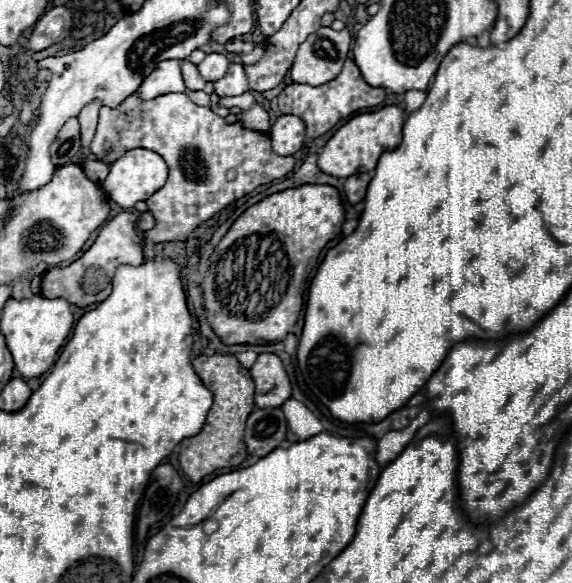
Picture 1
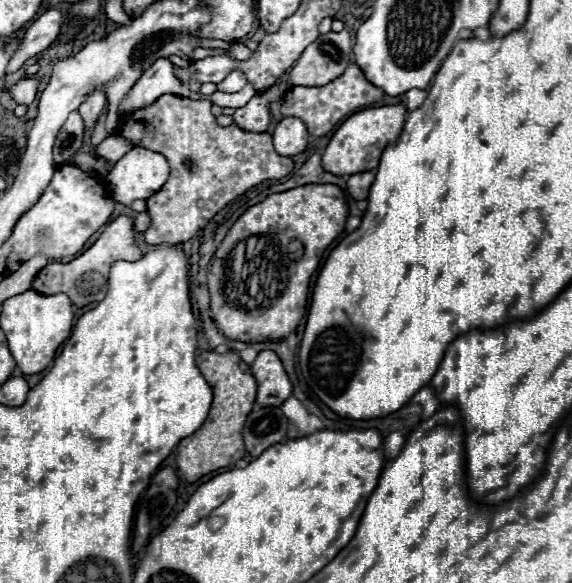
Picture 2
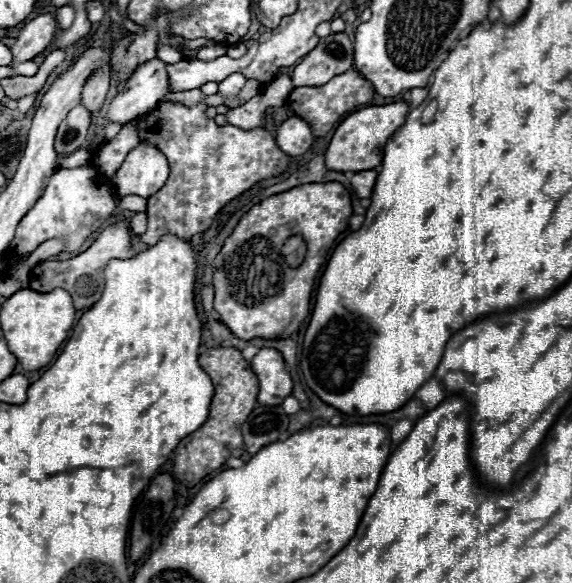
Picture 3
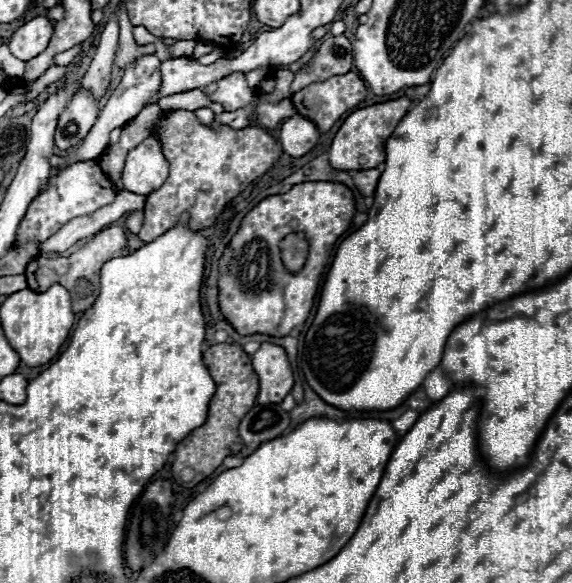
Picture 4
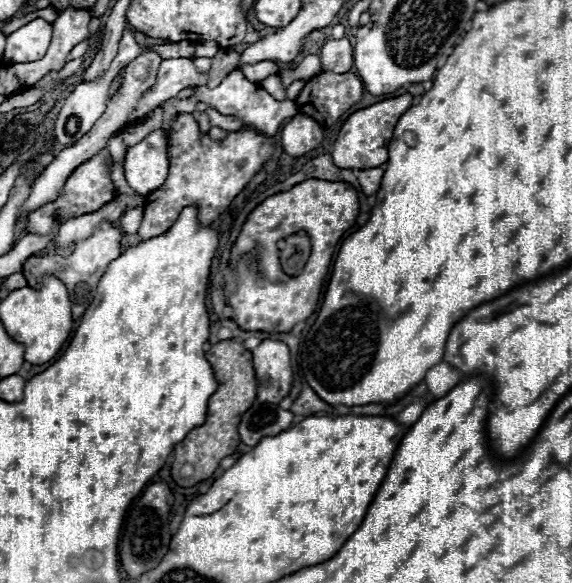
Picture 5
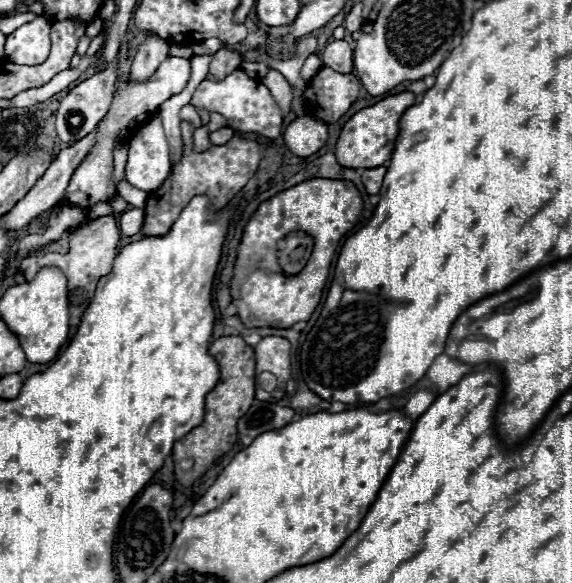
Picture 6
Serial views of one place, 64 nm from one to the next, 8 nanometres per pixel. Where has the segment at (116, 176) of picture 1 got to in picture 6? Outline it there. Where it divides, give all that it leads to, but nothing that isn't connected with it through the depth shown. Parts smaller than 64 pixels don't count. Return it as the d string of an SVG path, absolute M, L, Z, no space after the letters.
M156 112L152 120L130 140L126 180L138 190L152 192L164 184L170 170L168 142L160 114Z

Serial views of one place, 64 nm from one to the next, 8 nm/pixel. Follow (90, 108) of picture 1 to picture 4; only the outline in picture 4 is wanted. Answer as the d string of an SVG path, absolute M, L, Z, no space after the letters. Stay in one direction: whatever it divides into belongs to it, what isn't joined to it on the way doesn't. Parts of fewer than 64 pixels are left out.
M116 14L110 16L104 32L100 34L100 44L98 50L88 66L88 72L82 78L82 88L94 92L94 96L102 98L108 84L110 84L110 68L112 68L112 60L118 48L118 20Z

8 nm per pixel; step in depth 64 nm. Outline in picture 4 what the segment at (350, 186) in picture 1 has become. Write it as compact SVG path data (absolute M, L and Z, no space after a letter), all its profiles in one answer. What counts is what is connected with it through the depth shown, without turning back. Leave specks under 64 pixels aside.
M372 168L372 170L360 170L354 174L354 182L358 186L358 190L362 192L362 196L374 196L378 178L380 178L380 168Z

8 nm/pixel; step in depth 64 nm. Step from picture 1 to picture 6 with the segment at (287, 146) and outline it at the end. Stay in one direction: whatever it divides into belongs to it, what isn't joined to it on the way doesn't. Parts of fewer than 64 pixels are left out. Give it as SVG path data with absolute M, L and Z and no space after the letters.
M300 116L286 128L284 140L296 156L312 156L326 144L328 126L318 118Z

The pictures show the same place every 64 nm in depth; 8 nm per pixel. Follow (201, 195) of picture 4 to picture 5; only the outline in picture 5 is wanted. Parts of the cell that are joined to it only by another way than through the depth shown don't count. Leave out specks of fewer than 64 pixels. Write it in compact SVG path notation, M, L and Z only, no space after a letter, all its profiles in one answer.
M180 114L174 122L174 130L170 132L168 178L158 190L146 196L144 220L138 234L142 240L164 234L178 220L180 212L190 204L198 204L198 218L202 224L212 224L230 206L232 198L236 198L240 190L254 178L254 174L262 170L272 152L274 146L270 144L270 138L254 130L230 132L222 142L214 142L208 136L200 138L194 116Z

